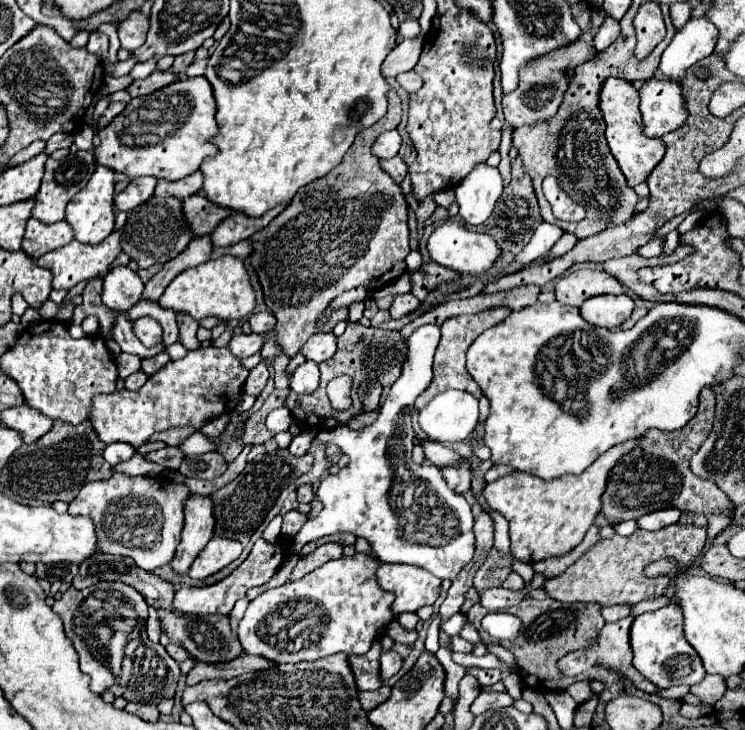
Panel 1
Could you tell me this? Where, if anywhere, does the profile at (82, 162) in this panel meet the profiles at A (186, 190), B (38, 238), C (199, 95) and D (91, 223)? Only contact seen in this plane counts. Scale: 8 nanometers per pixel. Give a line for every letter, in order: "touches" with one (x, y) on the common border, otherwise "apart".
A: apart
B: touches (46, 222)
C: touches (94, 156)
D: touches (78, 192)

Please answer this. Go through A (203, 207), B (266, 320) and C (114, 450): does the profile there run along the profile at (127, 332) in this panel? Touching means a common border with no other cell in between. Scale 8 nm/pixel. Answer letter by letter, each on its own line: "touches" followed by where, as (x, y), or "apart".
A: apart
B: apart
C: apart

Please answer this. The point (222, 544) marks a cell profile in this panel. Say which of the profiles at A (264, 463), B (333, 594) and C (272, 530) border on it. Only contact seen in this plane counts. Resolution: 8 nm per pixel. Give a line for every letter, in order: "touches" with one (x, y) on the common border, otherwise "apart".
A: touches (230, 538)
B: apart
C: apart

